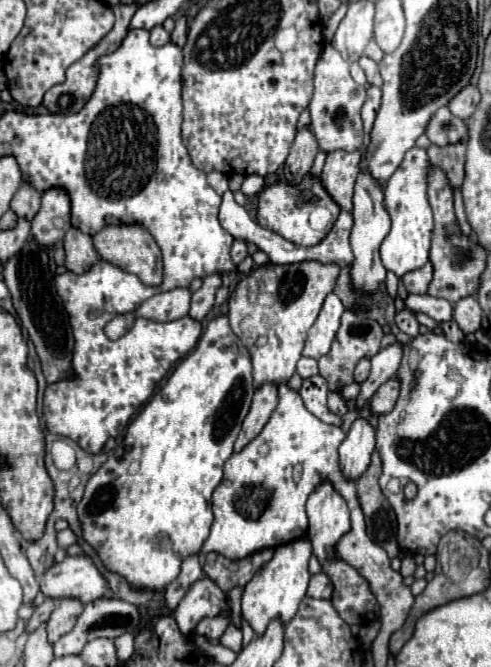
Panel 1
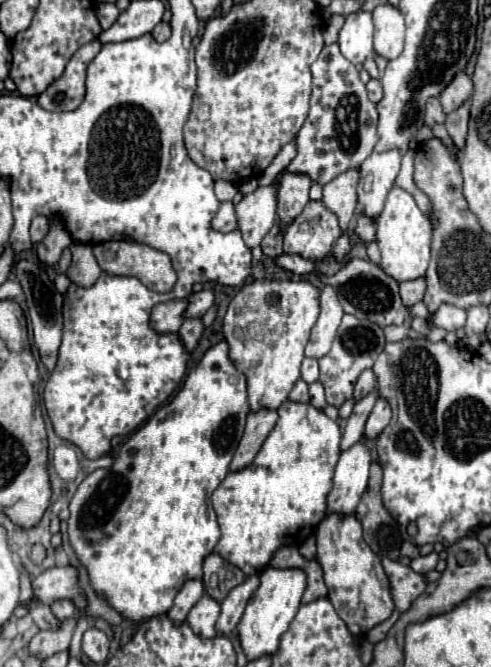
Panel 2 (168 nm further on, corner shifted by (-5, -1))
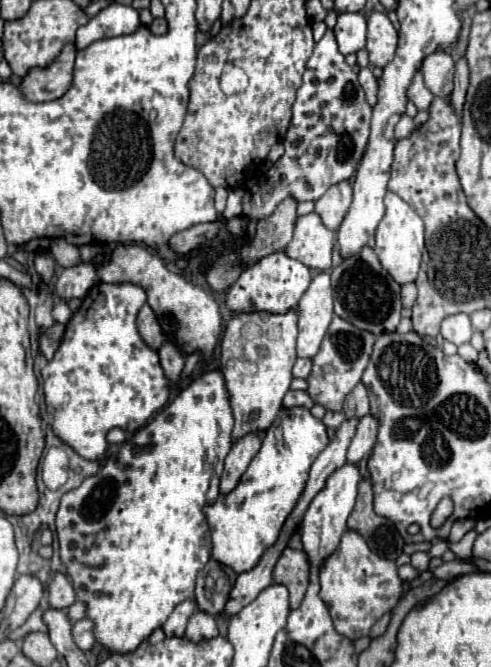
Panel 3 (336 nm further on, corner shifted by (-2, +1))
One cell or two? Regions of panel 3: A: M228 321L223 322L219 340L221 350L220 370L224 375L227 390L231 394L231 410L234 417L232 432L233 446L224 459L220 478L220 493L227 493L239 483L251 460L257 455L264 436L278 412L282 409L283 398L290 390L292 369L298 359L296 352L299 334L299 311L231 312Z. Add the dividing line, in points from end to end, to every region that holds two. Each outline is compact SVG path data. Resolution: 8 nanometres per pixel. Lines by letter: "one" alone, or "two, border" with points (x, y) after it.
A: two, border (263, 432), (251, 430), (235, 441)

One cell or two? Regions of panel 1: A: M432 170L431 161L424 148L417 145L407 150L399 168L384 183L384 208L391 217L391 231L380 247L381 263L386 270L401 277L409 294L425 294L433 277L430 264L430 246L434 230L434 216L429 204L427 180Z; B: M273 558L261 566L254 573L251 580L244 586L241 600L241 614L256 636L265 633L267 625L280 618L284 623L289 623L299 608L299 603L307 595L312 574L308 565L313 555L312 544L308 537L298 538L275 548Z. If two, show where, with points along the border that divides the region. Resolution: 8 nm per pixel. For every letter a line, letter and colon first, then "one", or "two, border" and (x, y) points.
A: two, border (429, 261), (417, 269), (408, 271), (401, 277)
B: one

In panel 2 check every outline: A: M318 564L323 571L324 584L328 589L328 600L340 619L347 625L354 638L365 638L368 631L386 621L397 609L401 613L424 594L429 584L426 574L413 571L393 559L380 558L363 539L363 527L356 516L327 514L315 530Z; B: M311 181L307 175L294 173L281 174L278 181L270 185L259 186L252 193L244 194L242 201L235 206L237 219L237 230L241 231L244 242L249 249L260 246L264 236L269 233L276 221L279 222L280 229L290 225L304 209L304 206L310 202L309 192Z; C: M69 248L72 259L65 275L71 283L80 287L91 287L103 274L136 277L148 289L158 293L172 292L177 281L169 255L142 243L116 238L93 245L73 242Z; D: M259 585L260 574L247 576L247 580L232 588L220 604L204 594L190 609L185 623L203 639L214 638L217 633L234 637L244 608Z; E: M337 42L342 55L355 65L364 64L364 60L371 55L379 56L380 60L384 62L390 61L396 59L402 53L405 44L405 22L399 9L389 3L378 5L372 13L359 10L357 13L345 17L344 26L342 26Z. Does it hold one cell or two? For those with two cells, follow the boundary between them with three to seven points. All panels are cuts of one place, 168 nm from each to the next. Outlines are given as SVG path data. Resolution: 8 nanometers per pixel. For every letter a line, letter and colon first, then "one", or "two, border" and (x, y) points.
A: two, border (381, 558), (380, 562), (389, 580), (390, 594), (396, 608)
B: two, border (278, 181), (277, 201), (276, 220)
C: two, border (91, 245), (93, 256), (103, 273)
D: two, border (220, 604), (220, 610), (214, 624), (216, 633)
E: two, border (371, 13), (372, 34), (374, 54)

